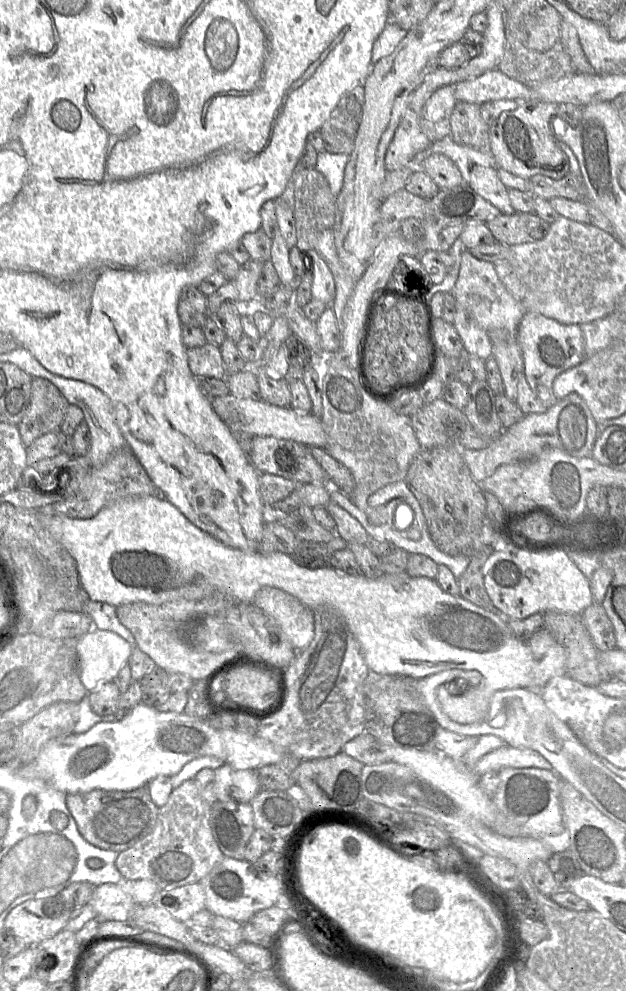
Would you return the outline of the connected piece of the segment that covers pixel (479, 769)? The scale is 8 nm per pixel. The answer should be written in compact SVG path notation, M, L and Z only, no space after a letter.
M504 745L480 758L472 767L479 778L490 771L502 768L540 768L553 770L552 765L539 752L529 748Z

